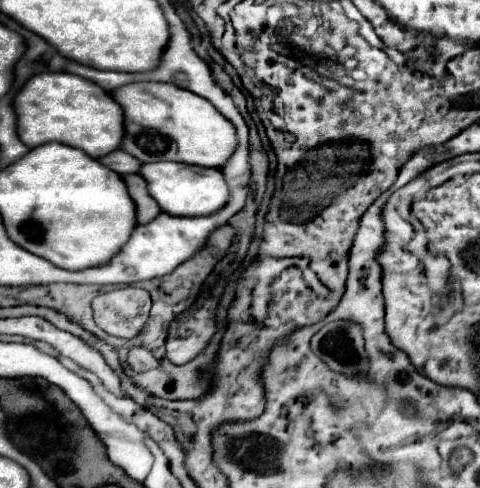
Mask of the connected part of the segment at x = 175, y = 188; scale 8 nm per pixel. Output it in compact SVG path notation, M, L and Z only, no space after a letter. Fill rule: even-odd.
M152 162L142 164L138 174L148 182L148 192L158 202L160 210L174 216L204 216L224 206L228 198L228 184L218 168L200 168L180 162Z

